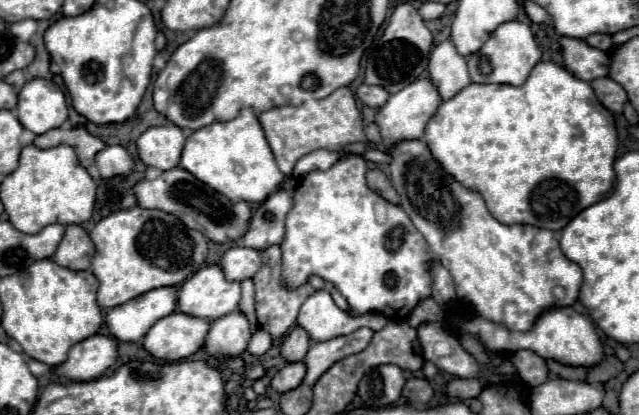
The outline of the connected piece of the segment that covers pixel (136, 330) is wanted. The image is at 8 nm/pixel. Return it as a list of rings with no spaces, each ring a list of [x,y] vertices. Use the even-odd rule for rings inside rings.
[[[154,288],[154,292],[130,300],[130,304],[120,304],[118,308],[108,310],[106,326],[116,340],[138,342],[160,318],[176,310],[176,302],[176,288]]]

